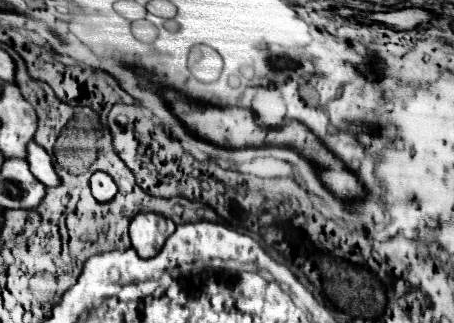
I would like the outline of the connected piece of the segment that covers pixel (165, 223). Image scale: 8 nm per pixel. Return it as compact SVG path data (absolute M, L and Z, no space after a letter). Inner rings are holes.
M140 212L134 216L130 224L132 248L136 248L136 252L142 258L152 258L160 252L166 238L174 230L176 230L176 224L170 218L154 212Z

